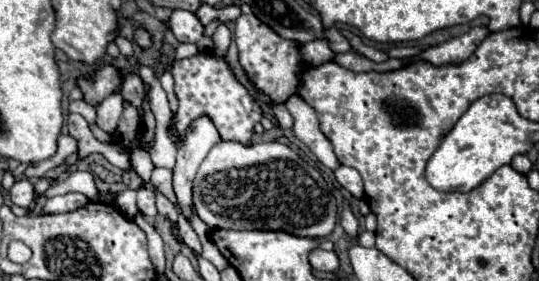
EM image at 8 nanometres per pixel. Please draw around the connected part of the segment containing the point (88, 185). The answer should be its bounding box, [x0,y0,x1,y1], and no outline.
[45,171,99,201]

